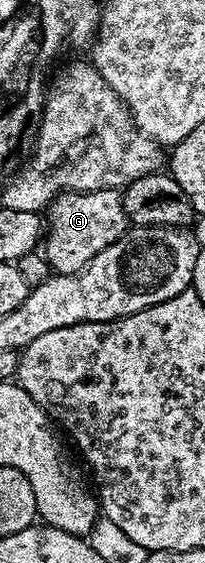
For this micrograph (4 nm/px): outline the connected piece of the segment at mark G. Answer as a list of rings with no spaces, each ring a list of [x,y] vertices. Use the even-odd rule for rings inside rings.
[[[119,190],[61,193],[48,206],[48,220],[44,225],[44,256],[55,274],[78,273],[92,263],[92,259],[96,259],[104,247],[112,247],[116,239],[123,237],[127,228]]]

